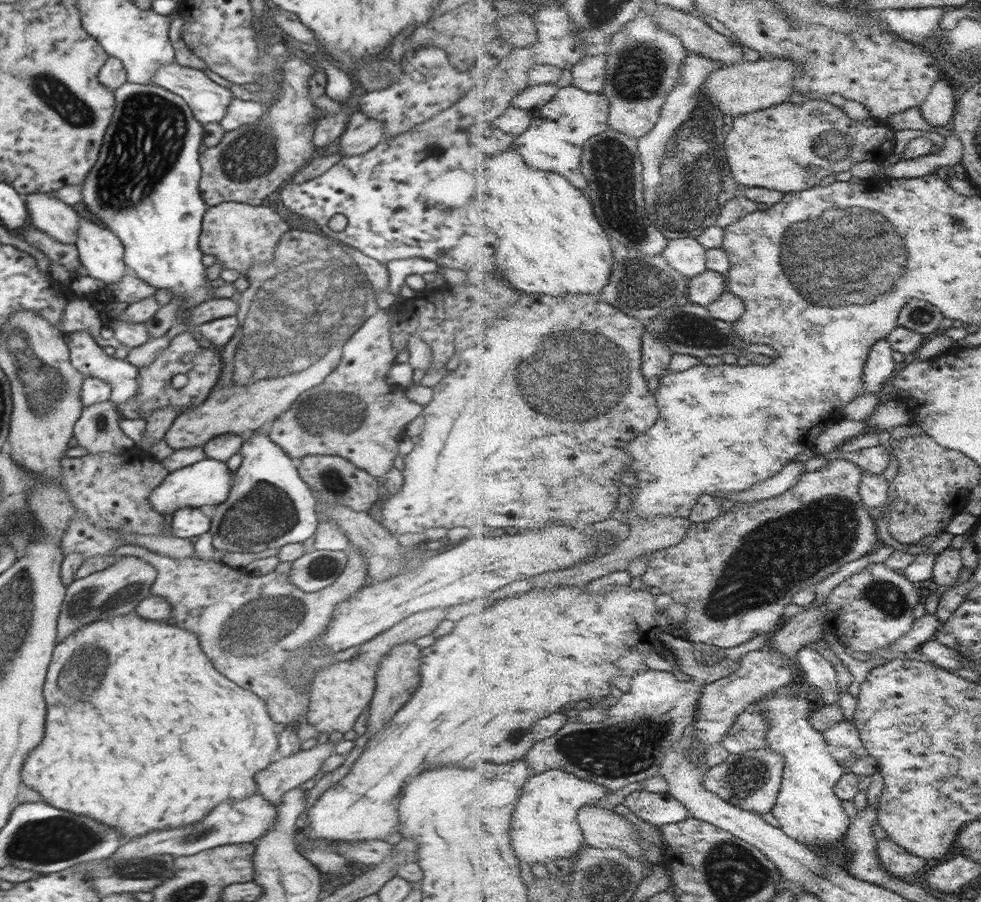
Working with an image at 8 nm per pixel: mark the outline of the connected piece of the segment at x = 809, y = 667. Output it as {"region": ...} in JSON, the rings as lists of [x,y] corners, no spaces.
{"region":[[[805,648],[800,652],[798,665],[806,674],[806,681],[821,692],[820,703],[836,705],[840,702],[842,688],[838,684],[838,670],[830,660],[826,660],[818,650]]]}

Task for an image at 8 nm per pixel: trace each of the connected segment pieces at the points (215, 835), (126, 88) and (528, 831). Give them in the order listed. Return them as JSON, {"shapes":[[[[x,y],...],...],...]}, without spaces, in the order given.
{"shapes":[[[[253,794],[252,796],[249,796],[248,798],[245,798],[244,800],[225,800],[224,802],[221,802],[216,806],[216,808],[213,808],[210,811],[210,816],[206,816],[206,820],[202,820],[200,824],[192,824],[192,826],[181,826],[180,828],[174,828],[174,829],[168,829],[168,832],[164,832],[164,830],[160,830],[160,832],[150,832],[150,834],[144,834],[144,836],[136,836],[134,838],[131,838],[128,841],[124,841],[120,848],[115,852],[110,858],[104,858],[108,859],[109,861],[121,861],[121,860],[130,860],[130,859],[144,859],[148,858],[150,855],[172,855],[174,858],[178,856],[192,856],[192,854],[198,854],[198,852],[206,851],[209,849],[212,849],[214,847],[220,847],[222,845],[226,844],[242,844],[242,843],[253,843],[255,844],[257,840],[260,840],[273,826],[279,821],[278,813],[276,810],[276,807],[273,803],[271,803],[269,800],[266,800],[262,795],[260,794]]],[[[127,82],[113,93],[114,114],[103,138],[100,158],[86,175],[82,202],[96,214],[104,227],[121,241],[125,250],[123,261],[128,271],[134,272],[138,278],[157,289],[171,290],[169,292],[172,293],[172,300],[182,300],[183,304],[175,320],[177,324],[183,322],[188,310],[212,300],[214,290],[227,283],[220,277],[214,281],[206,281],[206,267],[202,264],[204,254],[199,247],[202,220],[206,212],[206,204],[202,201],[199,186],[202,123],[193,117],[191,108],[181,96],[158,85]]],[[[552,769],[541,773],[532,776],[524,788],[517,808],[518,816],[514,817],[514,848],[518,848],[522,862],[528,862],[530,866],[536,862],[546,865],[560,857],[576,860],[588,845],[585,832],[580,828],[581,808],[608,798],[615,791],[608,790],[604,784],[582,780],[566,769]]]]}

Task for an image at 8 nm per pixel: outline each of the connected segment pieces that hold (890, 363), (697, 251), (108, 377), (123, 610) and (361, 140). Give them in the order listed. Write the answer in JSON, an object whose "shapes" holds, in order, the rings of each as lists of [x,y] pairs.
{"shapes":[[[[882,339],[875,344],[866,367],[865,395],[870,392],[880,392],[897,374],[900,366],[894,360],[897,350],[888,339]]],[[[680,238],[670,240],[663,255],[682,274],[694,278],[709,269],[708,251],[709,249],[696,238]]],[[[87,330],[65,333],[63,337],[70,351],[72,366],[85,377],[99,378],[107,382],[111,388],[110,401],[122,404],[135,399],[137,390],[139,389],[139,368],[137,366],[130,364],[125,359],[120,360],[112,357],[112,355],[108,355],[102,349],[102,346],[96,343],[97,339]]],[[[123,556],[104,570],[72,581],[59,608],[56,642],[66,640],[73,632],[94,621],[133,612],[142,599],[150,596],[151,584],[156,576],[157,570],[150,563],[137,556]]],[[[360,111],[351,112],[347,128],[340,137],[340,149],[336,156],[358,156],[372,150],[384,138],[384,121],[368,118]]]]}

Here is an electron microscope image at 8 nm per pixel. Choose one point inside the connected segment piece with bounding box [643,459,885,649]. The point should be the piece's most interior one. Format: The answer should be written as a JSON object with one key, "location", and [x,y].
{"location":[737,574]}

